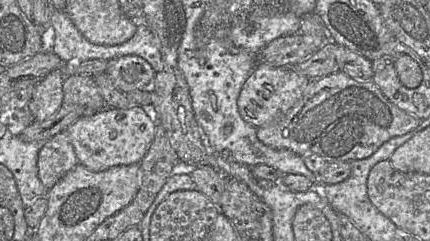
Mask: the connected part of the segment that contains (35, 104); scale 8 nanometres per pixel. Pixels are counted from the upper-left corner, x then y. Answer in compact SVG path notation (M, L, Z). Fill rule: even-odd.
M55 70L35 85L29 103L34 121L46 120L59 110L64 97L62 87L65 78L60 70Z

